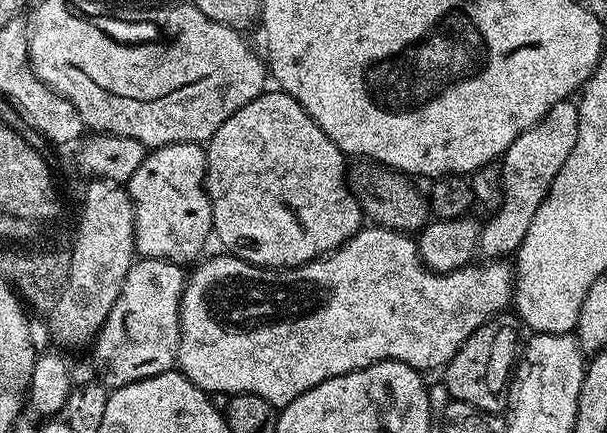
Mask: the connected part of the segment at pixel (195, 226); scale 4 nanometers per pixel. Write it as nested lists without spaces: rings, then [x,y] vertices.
[[[177,143],[153,148],[140,169],[132,173],[128,190],[134,206],[134,245],[139,256],[186,265],[189,259],[197,260],[203,254],[202,246],[206,238],[211,238],[214,225],[210,196],[206,193],[206,149],[203,144]]]

